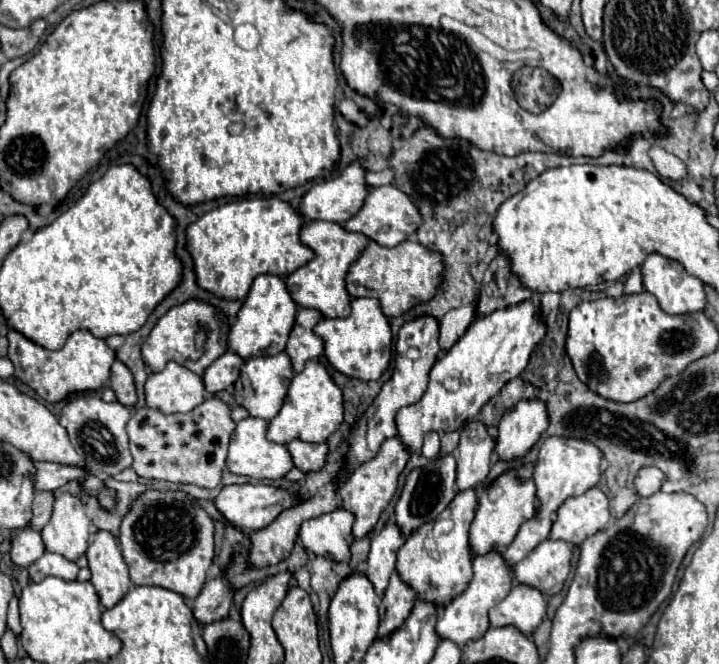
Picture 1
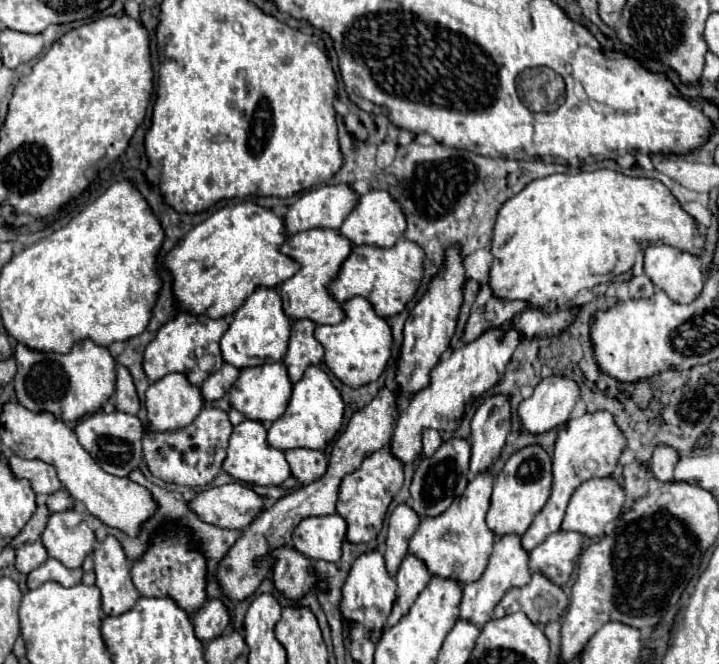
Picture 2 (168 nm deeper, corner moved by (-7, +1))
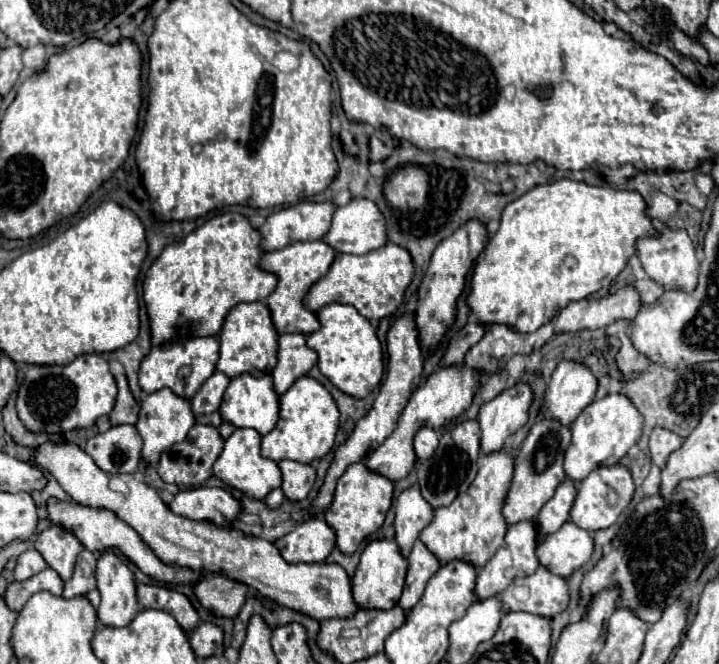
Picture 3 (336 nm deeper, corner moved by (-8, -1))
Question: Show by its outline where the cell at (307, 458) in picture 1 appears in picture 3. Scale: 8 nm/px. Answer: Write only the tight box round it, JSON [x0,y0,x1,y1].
[278,459,316,501]

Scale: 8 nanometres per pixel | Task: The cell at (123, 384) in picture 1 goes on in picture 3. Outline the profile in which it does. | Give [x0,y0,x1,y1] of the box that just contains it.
[110,375,140,425]

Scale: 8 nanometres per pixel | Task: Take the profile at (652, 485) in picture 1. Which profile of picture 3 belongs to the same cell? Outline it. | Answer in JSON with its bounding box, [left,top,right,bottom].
[648,427,682,469]

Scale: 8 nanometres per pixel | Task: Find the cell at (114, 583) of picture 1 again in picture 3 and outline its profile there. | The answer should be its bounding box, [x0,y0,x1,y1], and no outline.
[96,551,142,627]

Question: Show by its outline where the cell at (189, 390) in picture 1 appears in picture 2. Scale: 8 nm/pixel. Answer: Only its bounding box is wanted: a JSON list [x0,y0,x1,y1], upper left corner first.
[145,373,203,431]

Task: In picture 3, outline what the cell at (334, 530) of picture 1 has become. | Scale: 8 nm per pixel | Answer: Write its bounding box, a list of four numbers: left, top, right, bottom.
[276,517,336,563]

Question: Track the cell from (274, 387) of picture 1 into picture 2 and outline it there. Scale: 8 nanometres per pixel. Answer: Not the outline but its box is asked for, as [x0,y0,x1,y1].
[229,363,291,425]

